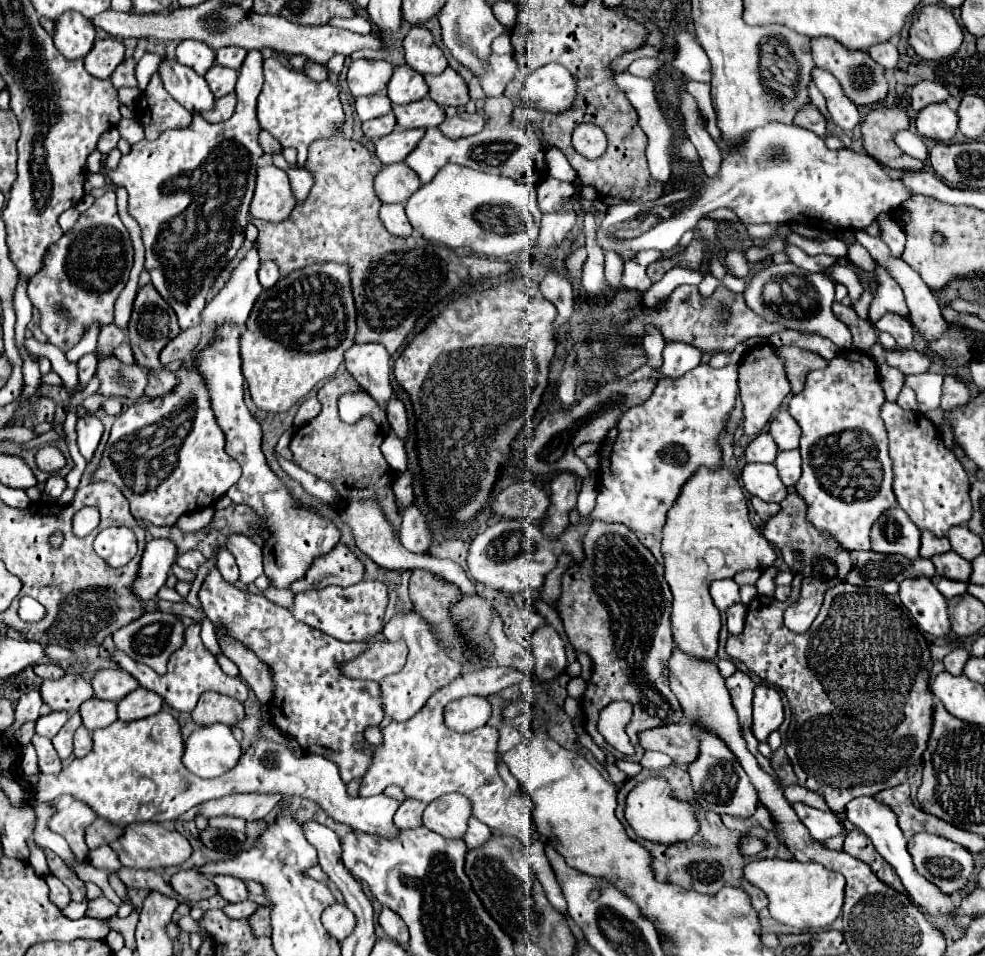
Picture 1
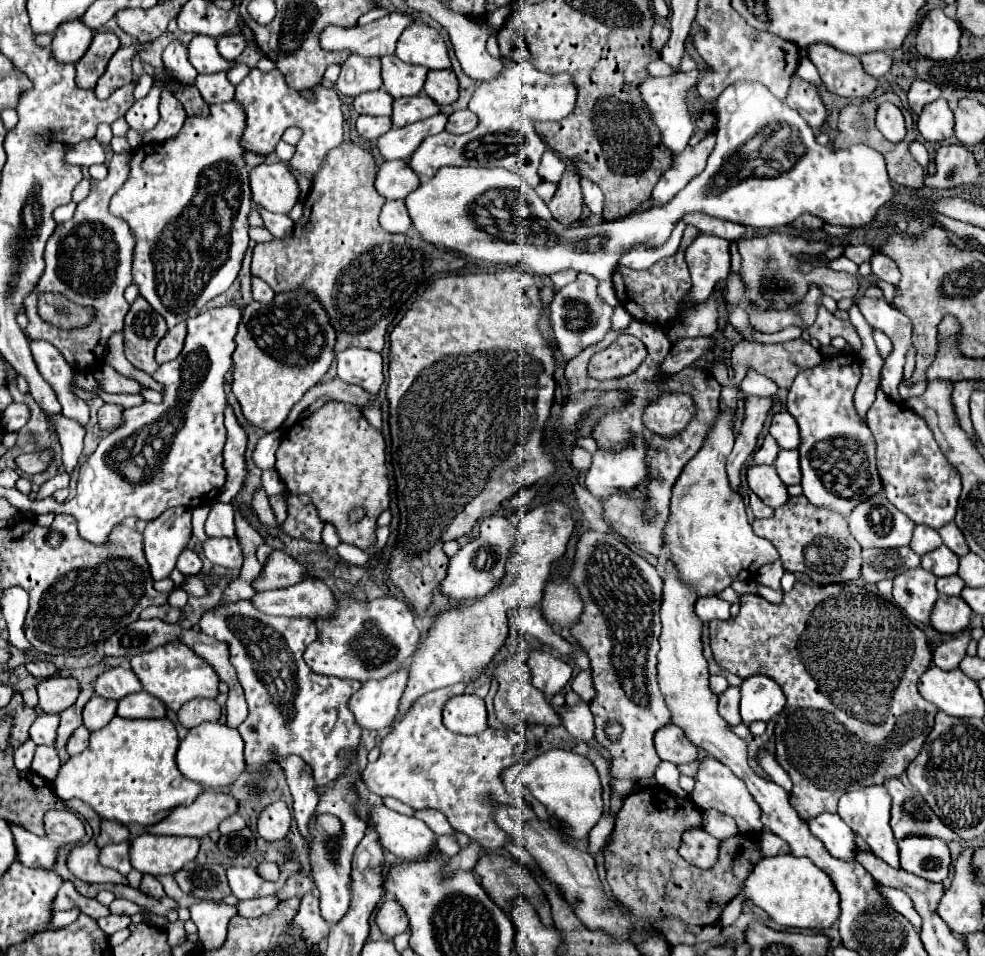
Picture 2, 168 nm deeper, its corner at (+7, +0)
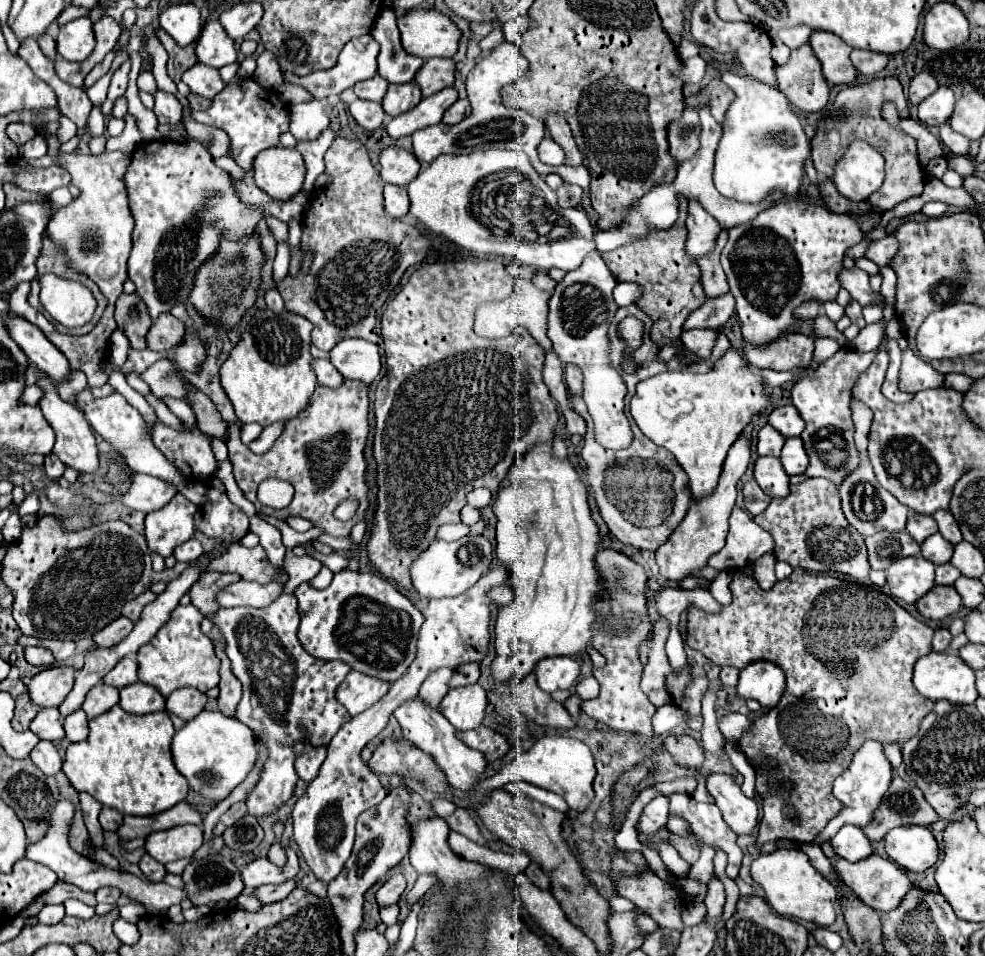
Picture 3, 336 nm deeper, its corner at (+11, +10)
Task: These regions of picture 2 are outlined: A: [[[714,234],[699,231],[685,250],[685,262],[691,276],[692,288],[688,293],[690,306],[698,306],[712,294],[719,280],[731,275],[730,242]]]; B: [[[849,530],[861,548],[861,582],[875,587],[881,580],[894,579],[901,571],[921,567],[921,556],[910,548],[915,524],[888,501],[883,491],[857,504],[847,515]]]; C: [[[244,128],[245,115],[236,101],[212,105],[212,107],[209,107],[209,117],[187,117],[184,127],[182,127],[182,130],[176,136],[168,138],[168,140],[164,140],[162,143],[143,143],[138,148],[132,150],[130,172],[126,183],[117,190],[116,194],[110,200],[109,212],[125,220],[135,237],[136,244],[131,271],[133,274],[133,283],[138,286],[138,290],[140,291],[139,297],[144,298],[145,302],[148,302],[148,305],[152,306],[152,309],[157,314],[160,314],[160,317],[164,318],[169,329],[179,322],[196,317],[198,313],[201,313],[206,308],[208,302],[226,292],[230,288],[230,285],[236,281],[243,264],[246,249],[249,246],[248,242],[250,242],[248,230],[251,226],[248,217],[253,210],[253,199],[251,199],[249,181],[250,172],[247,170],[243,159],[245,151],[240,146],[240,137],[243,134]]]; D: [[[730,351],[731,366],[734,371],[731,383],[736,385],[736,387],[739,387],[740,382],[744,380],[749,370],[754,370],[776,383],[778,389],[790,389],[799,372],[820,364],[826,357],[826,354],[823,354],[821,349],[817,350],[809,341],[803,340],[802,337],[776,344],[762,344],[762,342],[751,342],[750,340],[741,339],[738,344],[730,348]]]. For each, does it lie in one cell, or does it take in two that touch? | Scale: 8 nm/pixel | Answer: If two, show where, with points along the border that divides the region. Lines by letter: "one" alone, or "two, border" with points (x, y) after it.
A: one
B: two, border (908, 545), (885, 548), (863, 549)
C: one
D: one

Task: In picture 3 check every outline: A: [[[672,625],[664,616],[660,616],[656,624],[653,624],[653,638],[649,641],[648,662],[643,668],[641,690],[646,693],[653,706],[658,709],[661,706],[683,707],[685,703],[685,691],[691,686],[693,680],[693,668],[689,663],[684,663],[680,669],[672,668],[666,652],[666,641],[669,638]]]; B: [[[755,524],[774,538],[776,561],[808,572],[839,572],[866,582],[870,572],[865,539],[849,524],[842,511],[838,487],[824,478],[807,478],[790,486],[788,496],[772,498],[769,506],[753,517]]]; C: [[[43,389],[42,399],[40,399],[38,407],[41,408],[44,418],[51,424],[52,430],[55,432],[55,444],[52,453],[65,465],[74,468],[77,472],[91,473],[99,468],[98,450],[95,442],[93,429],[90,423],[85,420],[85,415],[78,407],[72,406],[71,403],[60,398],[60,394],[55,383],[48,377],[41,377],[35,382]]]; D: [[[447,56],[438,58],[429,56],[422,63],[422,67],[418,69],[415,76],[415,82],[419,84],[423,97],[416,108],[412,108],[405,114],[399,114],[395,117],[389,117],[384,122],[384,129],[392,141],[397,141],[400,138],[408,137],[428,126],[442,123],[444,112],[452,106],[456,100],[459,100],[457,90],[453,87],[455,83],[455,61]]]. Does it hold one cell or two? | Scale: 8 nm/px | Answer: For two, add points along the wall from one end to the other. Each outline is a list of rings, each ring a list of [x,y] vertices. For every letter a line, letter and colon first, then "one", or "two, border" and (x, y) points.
A: one
B: one
C: one
D: two, border (452, 87), (444, 87), (423, 97)

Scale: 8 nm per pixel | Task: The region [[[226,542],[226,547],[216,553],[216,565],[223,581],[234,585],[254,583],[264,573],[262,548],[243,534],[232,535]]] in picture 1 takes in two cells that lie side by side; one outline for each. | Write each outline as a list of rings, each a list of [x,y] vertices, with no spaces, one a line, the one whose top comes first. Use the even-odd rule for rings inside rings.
[[[243,534],[232,535],[226,542],[227,550],[235,557],[239,569],[238,584],[254,583],[264,573],[262,548],[254,544],[251,537]]]
[[[223,547],[216,555],[216,565],[223,581],[229,584],[238,584],[240,573],[233,554],[227,550],[227,547]]]

